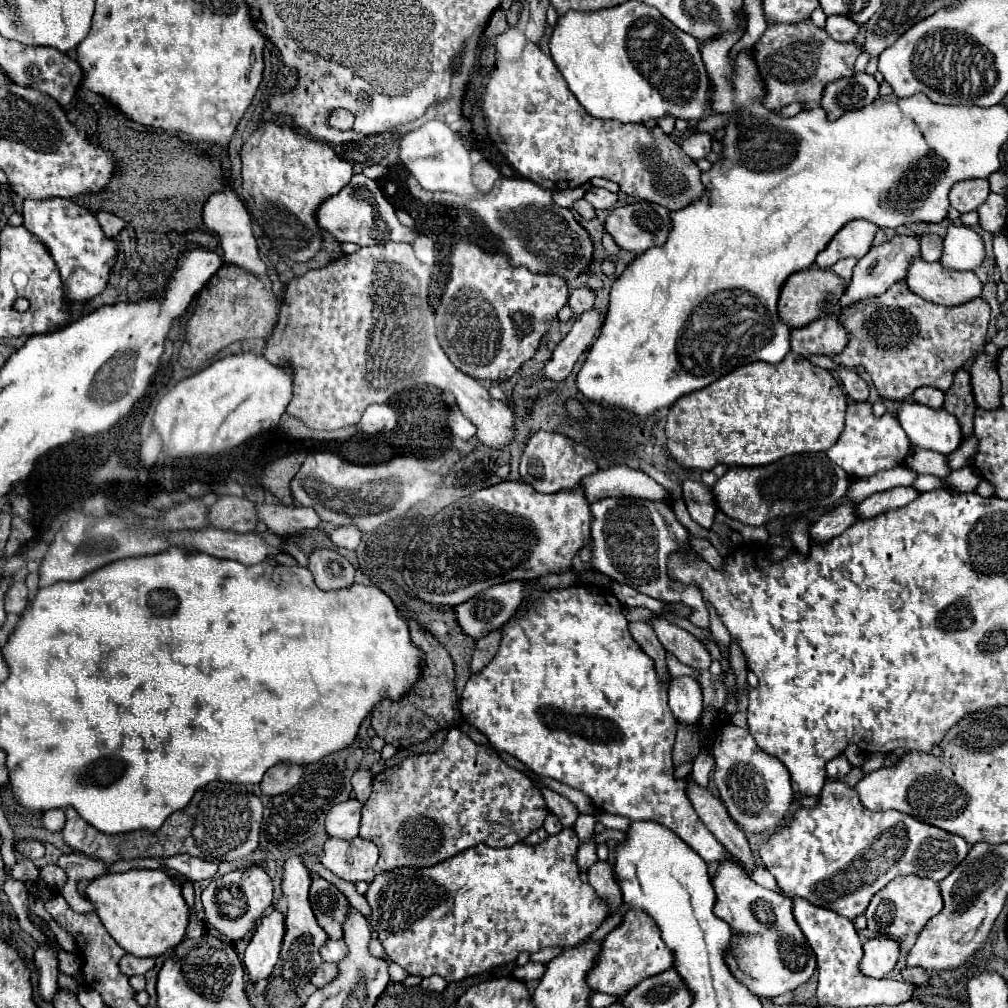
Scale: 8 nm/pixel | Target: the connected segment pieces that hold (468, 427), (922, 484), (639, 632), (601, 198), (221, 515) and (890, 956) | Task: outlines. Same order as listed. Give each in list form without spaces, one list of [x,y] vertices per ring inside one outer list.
[[[457,405],[452,406],[450,409],[448,426],[454,436],[463,440],[476,437],[476,425],[468,417],[464,417],[464,413],[458,409]]]
[[[920,475],[920,477],[914,481],[914,485],[918,487],[920,493],[924,493],[924,491],[934,491],[934,489],[948,489],[948,491],[952,491],[940,477],[932,477],[932,475]]]
[[[630,623],[630,633],[632,637],[636,639],[636,643],[654,659],[656,663],[656,671],[660,673],[660,677],[664,679],[670,679],[668,675],[668,669],[666,669],[666,663],[664,663],[664,657],[666,657],[666,649],[662,647],[662,643],[658,643],[658,637],[654,635],[654,631],[650,631],[648,623]]]
[[[590,187],[584,195],[586,201],[592,203],[594,209],[612,209],[618,201],[616,193],[610,193],[608,189],[598,189],[598,187]]]
[[[222,495],[218,501],[208,509],[208,525],[226,531],[252,531],[256,527],[256,511],[254,503],[246,497],[228,497]]]
[[[874,937],[864,943],[864,957],[860,961],[860,969],[864,975],[882,979],[886,977],[894,965],[898,963],[900,943],[890,937]]]

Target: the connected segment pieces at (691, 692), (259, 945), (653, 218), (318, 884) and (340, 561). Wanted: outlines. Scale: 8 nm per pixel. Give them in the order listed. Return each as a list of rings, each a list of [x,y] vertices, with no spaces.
[[[694,677],[672,679],[668,689],[668,705],[680,723],[694,725],[704,711],[704,699],[698,681]]]
[[[280,909],[270,911],[260,919],[260,925],[254,931],[252,941],[246,947],[244,965],[248,971],[248,979],[256,983],[262,977],[268,977],[278,963],[278,953],[282,947],[282,935],[286,931],[284,913]]]
[[[634,201],[634,203],[626,203],[622,207],[614,207],[604,223],[604,229],[614,237],[614,241],[620,245],[620,249],[632,251],[636,255],[648,251],[650,247],[664,245],[668,239],[670,227],[672,227],[670,209],[666,209],[658,203],[650,203],[650,201]]]
[[[316,877],[310,885],[310,903],[320,927],[328,933],[330,939],[342,939],[342,923],[350,913],[350,903],[338,887],[330,881]]]
[[[316,549],[308,559],[308,569],[322,591],[344,589],[354,583],[354,567],[340,553],[330,549]]]

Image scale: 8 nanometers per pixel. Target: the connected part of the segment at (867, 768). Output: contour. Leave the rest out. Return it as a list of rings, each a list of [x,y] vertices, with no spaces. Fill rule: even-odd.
[[[872,753],[872,755],[866,757],[866,761],[864,761],[864,765],[862,765],[862,771],[864,771],[864,773],[876,771],[876,769],[882,767],[882,763],[884,763],[884,755],[882,755],[882,753]]]

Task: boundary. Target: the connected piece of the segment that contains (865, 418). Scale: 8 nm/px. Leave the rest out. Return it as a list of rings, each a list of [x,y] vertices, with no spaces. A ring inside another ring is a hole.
[[[850,403],[846,411],[844,431],[840,433],[838,441],[826,451],[826,455],[834,463],[838,463],[850,477],[862,479],[902,465],[906,453],[910,453],[910,447],[910,439],[906,439],[906,433],[902,431],[902,425],[896,417],[886,413],[878,419],[874,417],[872,407],[868,403]]]

